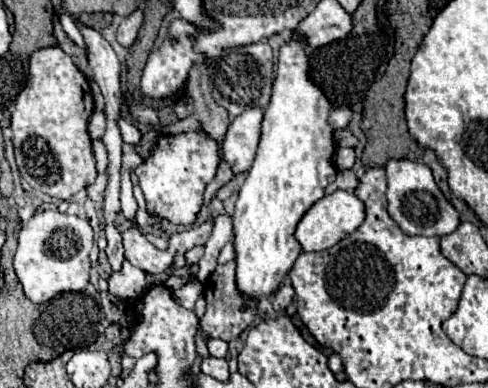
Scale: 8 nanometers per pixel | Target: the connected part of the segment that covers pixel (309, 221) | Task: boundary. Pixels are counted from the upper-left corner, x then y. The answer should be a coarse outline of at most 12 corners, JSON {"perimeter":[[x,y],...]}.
{"perimeter":[[350,191],[318,199],[294,237],[326,251],[354,233],[364,203]]}

